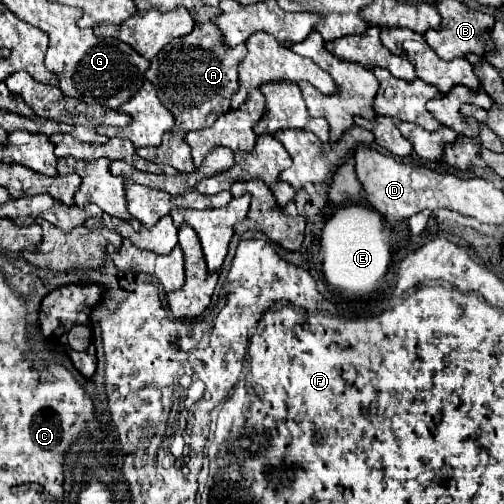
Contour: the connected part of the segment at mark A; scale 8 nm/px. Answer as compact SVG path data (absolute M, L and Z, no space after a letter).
M194 20L194 22L196 22L194 30L190 34L178 38L176 42L166 44L160 50L160 54L150 60L150 68L146 70L146 78L154 84L160 102L174 114L176 124L168 132L168 136L162 138L160 146L156 146L156 148L148 146L148 148L138 148L136 150L138 156L142 156L144 160L150 160L150 162L156 162L156 164L170 164L178 172L192 172L196 168L192 164L190 150L188 150L188 144L184 142L184 136L190 130L200 130L200 128L212 126L218 120L220 114L226 114L230 110L230 98L238 90L238 64L246 56L246 46L244 44L238 44L234 48L226 46L224 38L222 38L222 32L210 20Z

